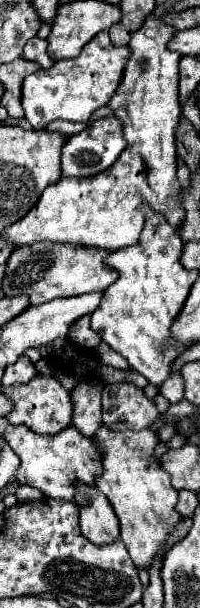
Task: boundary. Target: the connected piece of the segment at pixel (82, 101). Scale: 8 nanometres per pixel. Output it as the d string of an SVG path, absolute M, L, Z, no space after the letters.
M102 31L84 45L78 57L60 59L50 69L40 69L32 75L26 75L22 83L22 107L28 123L34 129L44 129L54 119L88 121L92 111L108 105L108 99L122 79L128 55L128 47L112 45L108 39L108 31Z

